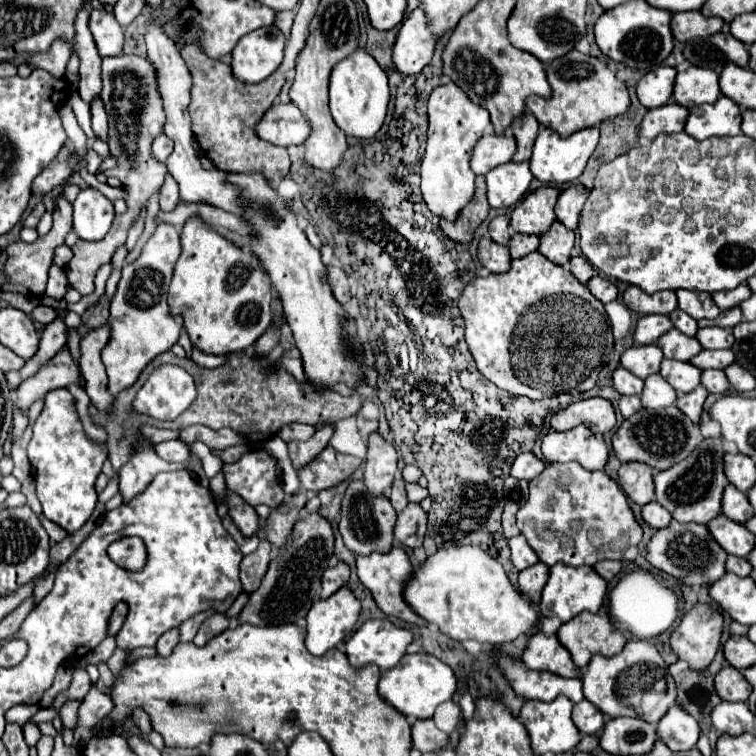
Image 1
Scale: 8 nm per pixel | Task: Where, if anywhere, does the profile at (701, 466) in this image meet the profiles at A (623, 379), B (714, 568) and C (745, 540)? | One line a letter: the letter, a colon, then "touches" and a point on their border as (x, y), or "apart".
A: apart
B: touches (688, 522)
C: touches (712, 519)

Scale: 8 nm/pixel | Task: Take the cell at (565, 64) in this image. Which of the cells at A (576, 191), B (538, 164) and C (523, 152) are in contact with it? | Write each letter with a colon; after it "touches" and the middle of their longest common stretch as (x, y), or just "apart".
A: apart
B: touches (568, 135)
C: touches (534, 117)

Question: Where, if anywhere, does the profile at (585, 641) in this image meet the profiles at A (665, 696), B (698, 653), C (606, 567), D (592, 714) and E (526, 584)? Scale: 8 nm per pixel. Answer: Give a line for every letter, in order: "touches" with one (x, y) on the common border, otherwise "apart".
A: touches (607, 656)
B: apart
C: apart
D: apart
E: apart

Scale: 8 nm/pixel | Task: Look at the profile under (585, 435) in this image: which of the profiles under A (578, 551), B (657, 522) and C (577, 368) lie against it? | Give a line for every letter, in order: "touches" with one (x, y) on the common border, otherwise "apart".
A: touches (576, 462)
B: apart
C: apart

